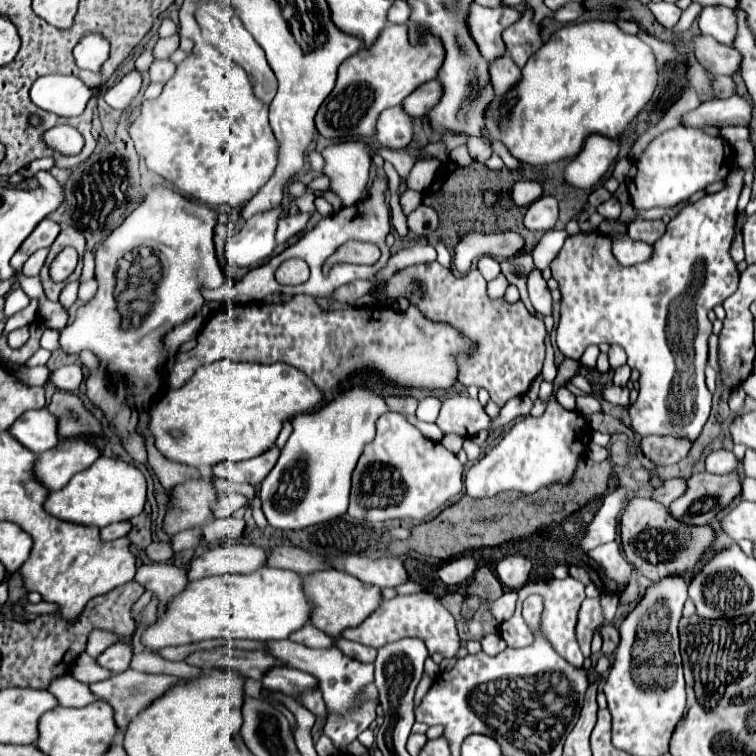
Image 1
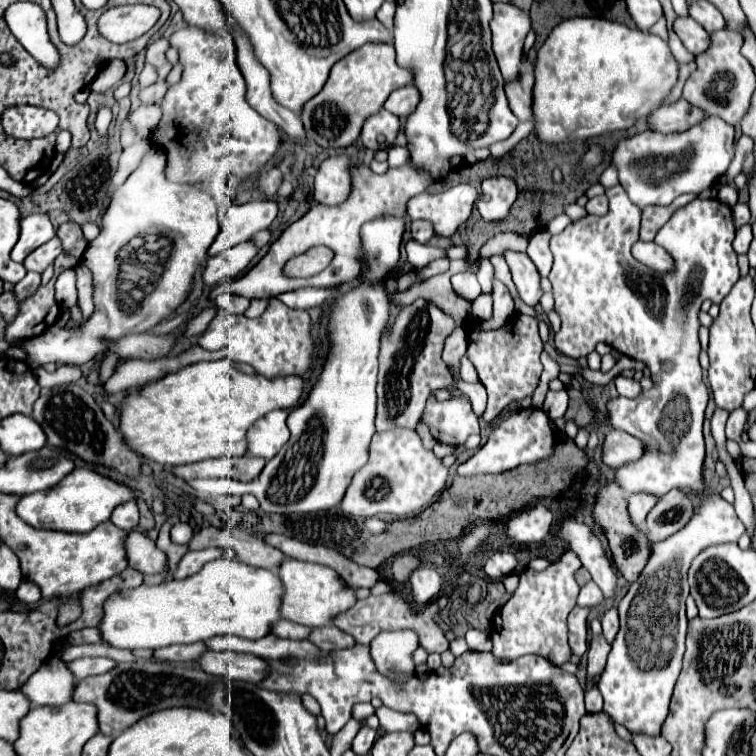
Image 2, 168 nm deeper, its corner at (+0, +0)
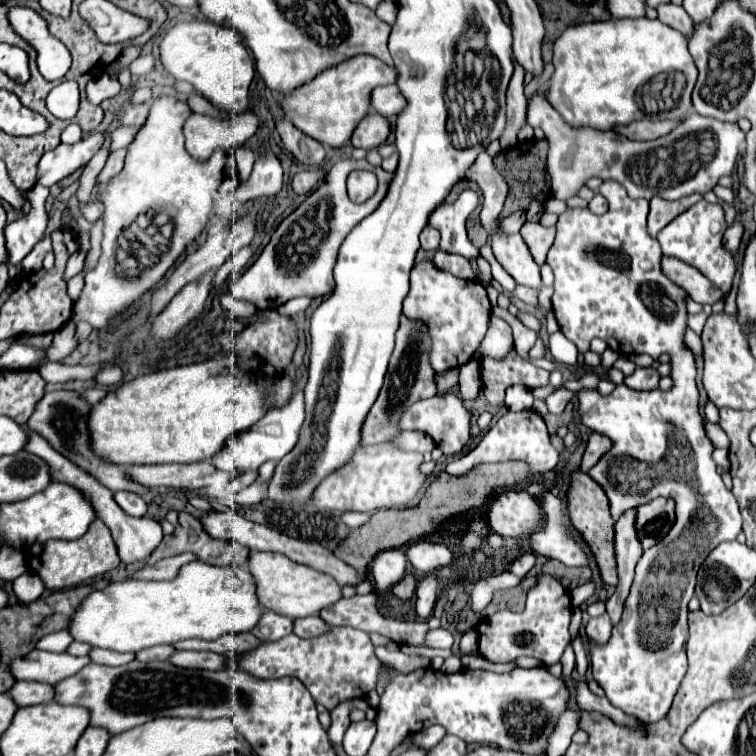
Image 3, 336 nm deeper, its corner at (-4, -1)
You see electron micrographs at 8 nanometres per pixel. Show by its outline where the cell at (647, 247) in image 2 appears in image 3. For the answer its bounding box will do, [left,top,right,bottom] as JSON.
[661,255,723,305]

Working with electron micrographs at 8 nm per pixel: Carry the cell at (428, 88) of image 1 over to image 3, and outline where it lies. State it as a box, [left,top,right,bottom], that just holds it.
[373,85,405,117]

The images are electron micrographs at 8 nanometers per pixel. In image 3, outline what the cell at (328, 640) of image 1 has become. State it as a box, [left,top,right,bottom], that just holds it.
[253,611,293,641]

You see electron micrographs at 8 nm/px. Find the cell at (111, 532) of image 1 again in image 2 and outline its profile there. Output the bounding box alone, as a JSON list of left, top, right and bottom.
[111,500,139,532]

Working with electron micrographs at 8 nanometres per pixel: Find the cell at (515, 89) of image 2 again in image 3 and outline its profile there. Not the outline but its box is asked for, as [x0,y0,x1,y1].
[527,93,745,201]

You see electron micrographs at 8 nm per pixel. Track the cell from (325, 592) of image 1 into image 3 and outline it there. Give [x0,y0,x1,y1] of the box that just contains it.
[247,551,343,619]

